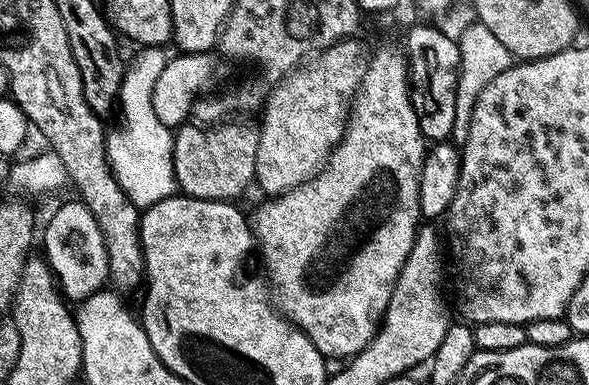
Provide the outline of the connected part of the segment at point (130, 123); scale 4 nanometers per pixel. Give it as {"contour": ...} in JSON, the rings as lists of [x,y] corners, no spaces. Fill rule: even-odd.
{"contour":[[[146,46],[138,52],[123,71],[118,103],[120,112],[122,108],[122,124],[107,133],[106,156],[118,184],[139,209],[145,210],[175,195],[179,187],[175,180],[173,131],[157,117],[152,101],[153,89],[168,56],[158,46]]]}

